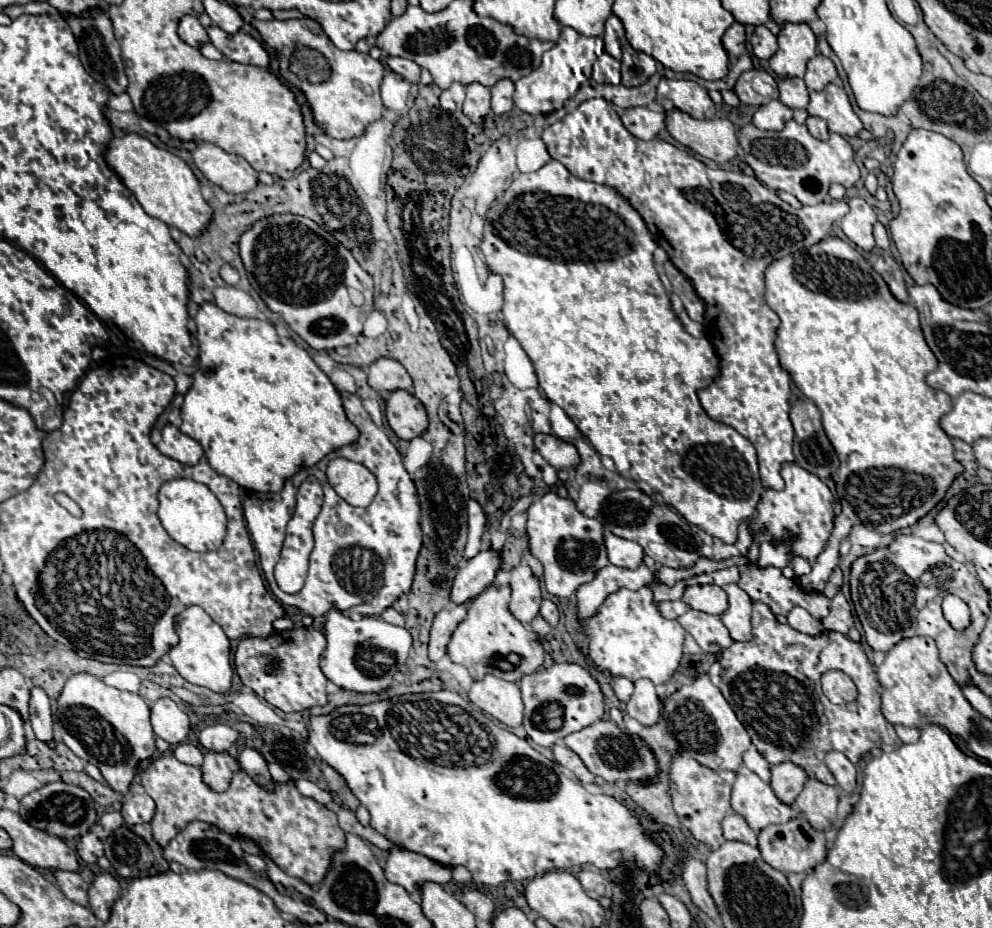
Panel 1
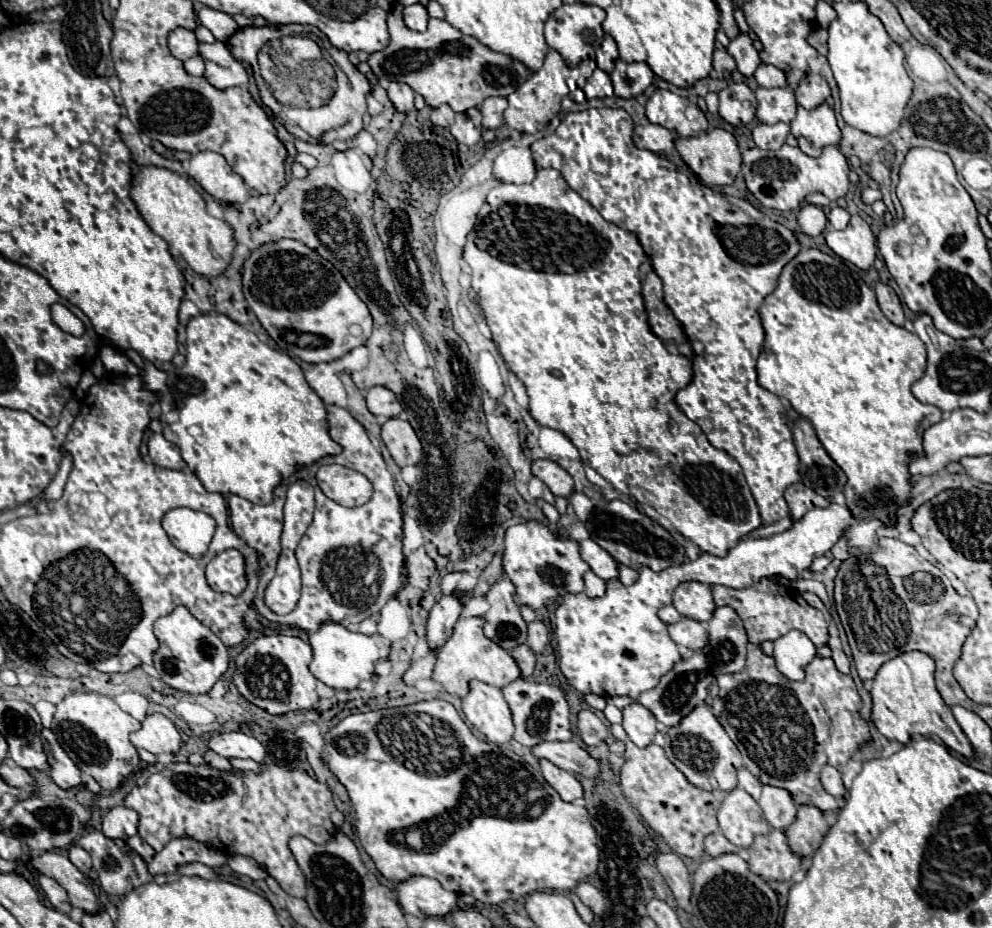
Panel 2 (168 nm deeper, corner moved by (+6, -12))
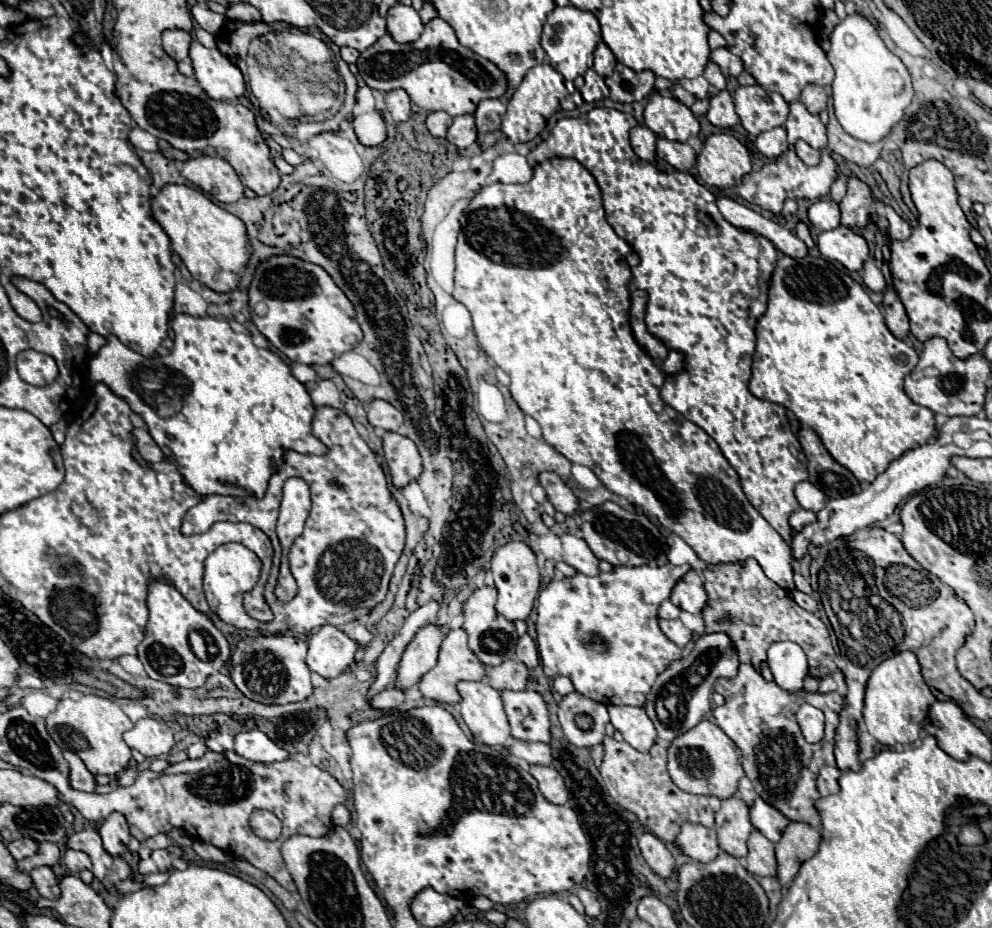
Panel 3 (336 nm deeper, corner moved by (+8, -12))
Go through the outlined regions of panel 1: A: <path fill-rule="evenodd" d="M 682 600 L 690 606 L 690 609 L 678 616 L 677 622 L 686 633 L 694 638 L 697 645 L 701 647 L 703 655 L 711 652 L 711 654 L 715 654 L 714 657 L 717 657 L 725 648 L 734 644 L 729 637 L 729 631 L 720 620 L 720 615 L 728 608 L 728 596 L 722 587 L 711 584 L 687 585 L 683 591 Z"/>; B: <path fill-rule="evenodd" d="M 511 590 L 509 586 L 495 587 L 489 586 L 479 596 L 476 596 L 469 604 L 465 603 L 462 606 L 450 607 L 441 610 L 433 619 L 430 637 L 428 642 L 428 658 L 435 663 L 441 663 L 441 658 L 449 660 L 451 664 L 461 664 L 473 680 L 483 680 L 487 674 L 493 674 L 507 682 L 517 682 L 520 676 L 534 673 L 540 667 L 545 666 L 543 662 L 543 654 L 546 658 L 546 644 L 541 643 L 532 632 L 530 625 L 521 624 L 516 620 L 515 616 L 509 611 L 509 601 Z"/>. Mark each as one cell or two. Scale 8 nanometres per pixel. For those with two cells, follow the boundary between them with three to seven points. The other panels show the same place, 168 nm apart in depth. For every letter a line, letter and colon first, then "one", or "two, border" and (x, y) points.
A: two, border (690, 609), (694, 608), (719, 616)
B: two, border (468, 604), (466, 606), (466, 614), (454, 628), (447, 641), (446, 657)

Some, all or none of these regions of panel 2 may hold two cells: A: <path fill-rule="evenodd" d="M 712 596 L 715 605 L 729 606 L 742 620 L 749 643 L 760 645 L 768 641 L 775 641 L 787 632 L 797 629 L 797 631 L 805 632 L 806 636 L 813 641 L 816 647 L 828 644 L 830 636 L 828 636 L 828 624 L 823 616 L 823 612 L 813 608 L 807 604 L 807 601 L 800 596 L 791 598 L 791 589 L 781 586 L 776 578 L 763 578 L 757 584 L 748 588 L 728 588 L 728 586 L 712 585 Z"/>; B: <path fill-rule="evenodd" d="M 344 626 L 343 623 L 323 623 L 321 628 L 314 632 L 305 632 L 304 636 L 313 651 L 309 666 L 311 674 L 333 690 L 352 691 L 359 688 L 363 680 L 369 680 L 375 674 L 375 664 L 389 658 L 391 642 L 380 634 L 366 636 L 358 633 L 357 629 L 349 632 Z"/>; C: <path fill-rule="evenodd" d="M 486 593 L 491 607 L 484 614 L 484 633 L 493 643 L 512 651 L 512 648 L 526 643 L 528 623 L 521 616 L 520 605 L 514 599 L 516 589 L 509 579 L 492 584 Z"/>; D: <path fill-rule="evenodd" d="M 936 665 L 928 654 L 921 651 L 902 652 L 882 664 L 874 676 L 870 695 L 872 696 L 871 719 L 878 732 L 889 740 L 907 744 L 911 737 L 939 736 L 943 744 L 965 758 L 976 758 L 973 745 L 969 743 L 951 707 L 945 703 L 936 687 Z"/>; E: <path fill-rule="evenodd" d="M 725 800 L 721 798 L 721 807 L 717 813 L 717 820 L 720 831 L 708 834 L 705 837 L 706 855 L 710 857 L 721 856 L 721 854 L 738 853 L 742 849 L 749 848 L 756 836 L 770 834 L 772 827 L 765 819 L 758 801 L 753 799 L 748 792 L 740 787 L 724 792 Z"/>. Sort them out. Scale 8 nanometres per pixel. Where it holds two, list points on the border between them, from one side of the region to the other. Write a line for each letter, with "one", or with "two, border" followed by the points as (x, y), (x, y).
A: one
B: one
C: one
D: one
E: two, border (720, 830), (730, 840), (741, 849)

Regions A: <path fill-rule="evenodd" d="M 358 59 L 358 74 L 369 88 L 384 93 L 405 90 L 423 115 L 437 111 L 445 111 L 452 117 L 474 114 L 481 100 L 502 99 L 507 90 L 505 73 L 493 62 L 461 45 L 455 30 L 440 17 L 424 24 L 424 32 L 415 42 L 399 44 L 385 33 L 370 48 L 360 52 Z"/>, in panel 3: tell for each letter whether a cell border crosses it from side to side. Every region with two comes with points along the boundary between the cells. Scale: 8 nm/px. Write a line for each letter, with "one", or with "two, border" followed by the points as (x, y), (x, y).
A: one

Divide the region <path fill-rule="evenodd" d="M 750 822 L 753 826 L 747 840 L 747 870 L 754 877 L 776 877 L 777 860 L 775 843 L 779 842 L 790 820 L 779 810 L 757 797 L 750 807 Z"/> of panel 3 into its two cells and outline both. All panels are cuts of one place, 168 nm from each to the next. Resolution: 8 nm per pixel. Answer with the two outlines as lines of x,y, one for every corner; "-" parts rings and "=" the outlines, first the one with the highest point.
757,797
754,805
750,807
750,822
753,828
766,836
770,842
776,843
781,839
790,820
779,810
764,802
761,797
=
753,829
746,845
748,853
747,857
743,859
747,860
747,870
751,872
750,874
754,875
754,877
776,877
777,860
775,858
775,843
770,842
770,840
767,839
766,836
763,836
761,832
758,832
757,829

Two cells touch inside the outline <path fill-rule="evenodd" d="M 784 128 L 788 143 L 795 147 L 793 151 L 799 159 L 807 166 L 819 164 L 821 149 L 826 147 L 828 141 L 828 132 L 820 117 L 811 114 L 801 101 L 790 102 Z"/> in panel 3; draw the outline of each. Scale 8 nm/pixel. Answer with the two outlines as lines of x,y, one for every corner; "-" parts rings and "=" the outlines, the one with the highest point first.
801,101
789,103
789,114
784,128
790,146
794,146
799,139
815,149
824,149
827,145
826,126
820,117
811,114
=
798,140
794,145
795,153
799,156
799,159
807,164
807,166
815,166
819,164
821,159
821,149
815,149
809,146
804,140

